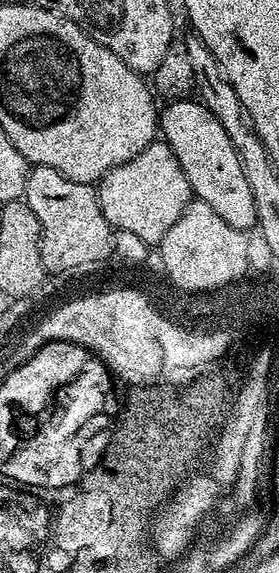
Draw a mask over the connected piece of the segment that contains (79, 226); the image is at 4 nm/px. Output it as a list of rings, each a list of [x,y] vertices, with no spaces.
[[[32,166],[27,173],[27,189],[25,201],[33,213],[37,213],[37,221],[41,221],[41,261],[44,272],[75,271],[78,267],[91,267],[94,263],[103,263],[113,255],[113,228],[105,221],[105,213],[101,213],[101,205],[96,188],[89,183],[69,181],[57,169]]]

